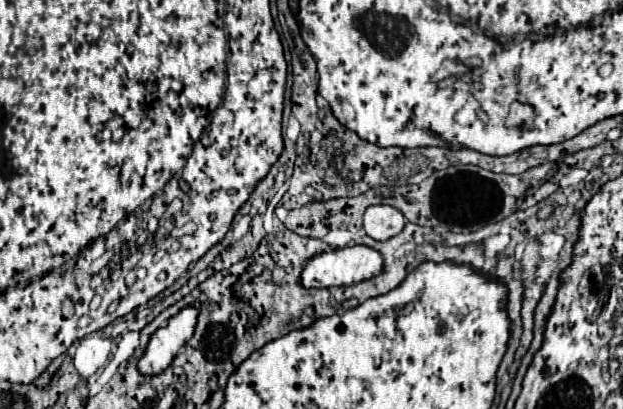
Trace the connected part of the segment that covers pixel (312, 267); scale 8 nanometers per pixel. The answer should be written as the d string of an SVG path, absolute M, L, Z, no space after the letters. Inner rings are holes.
M346 246L338 250L328 250L312 256L308 264L304 264L304 272L300 274L300 284L304 288L330 288L330 286L350 286L372 276L378 276L384 270L384 258L380 252L368 246Z

